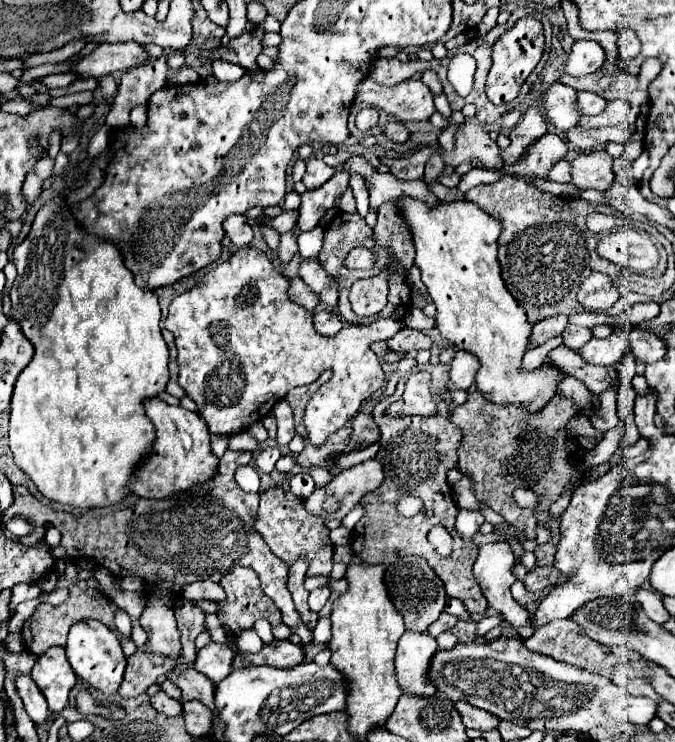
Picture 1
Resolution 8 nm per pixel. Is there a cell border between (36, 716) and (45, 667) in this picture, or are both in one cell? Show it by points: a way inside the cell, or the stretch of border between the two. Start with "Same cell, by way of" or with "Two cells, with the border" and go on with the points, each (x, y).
Two cells, with the border (30, 675), (41, 690), (41, 693), (45, 695), (52, 715)

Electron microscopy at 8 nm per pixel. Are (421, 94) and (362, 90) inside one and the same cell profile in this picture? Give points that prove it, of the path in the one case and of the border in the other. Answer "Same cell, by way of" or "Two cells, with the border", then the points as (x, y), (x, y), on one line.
Same cell, by way of (375, 96)

